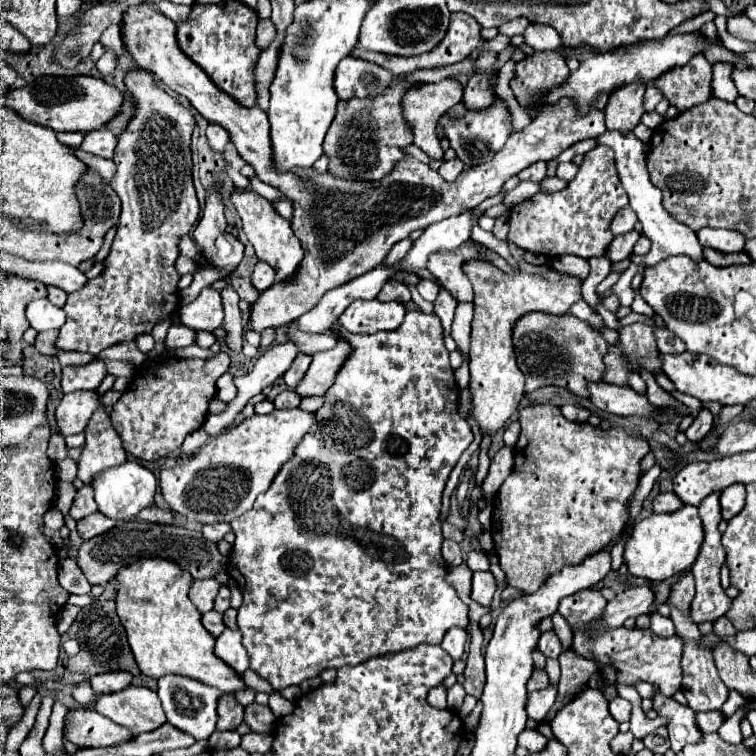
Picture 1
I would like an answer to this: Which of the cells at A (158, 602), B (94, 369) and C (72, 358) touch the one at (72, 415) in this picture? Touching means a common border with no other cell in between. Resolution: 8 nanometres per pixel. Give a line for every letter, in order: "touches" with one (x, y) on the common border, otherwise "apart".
A: apart
B: touches (78, 389)
C: apart

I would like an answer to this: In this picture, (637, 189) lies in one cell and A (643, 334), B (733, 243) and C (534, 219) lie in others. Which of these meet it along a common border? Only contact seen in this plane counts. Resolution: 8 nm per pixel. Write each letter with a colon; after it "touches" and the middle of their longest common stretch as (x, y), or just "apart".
A: apart
B: touches (698, 239)
C: touches (616, 170)

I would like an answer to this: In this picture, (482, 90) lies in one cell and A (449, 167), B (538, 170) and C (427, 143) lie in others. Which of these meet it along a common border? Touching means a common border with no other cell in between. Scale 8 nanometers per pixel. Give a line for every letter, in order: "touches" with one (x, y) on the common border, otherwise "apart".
A: apart
B: apart
C: touches (463, 92)

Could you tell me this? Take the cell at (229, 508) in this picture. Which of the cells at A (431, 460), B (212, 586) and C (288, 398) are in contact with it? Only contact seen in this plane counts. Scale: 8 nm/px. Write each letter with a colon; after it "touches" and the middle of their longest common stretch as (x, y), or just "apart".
A: touches (281, 468)
B: apart
C: touches (286, 408)

